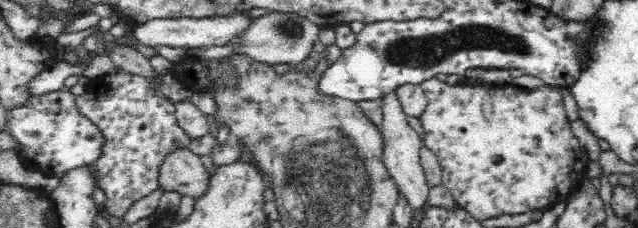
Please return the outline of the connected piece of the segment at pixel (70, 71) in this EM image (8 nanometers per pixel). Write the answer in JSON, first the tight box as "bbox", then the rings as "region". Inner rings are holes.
{"bbox":[29,59,92,96],"region":[[[86,59],[82,64],[67,63],[63,61],[55,63],[49,70],[43,70],[33,82],[29,82],[29,90],[31,90],[31,96],[39,96],[41,92],[47,92],[47,90],[57,90],[57,88],[63,88],[65,78],[69,76],[75,76],[75,74],[82,75],[84,70],[92,63],[92,59]]]}

